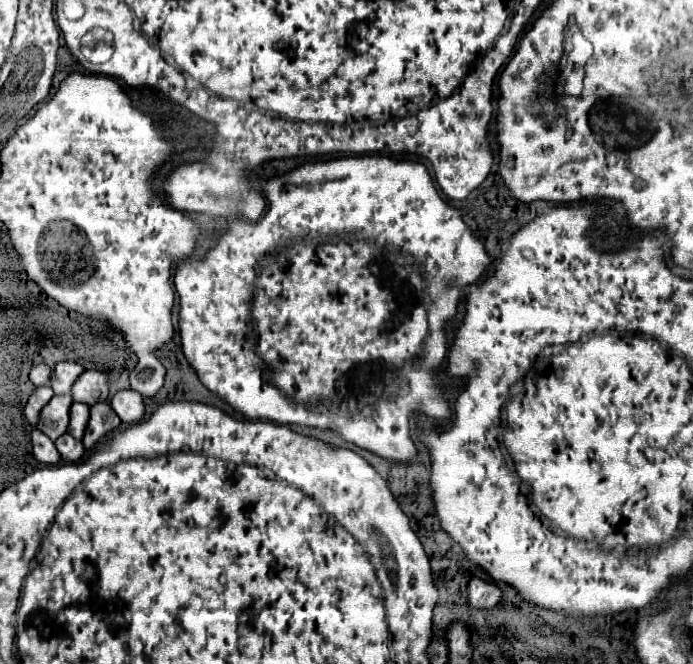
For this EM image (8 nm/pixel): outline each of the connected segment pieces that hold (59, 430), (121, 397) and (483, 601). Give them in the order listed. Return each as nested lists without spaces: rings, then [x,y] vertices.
[[[70,394],[64,396],[54,396],[42,410],[40,414],[40,422],[38,422],[38,430],[42,430],[48,438],[56,440],[62,434],[66,434],[68,430],[68,422],[70,422],[70,406],[72,406],[72,398]]]
[[[122,390],[118,392],[110,406],[114,408],[114,412],[120,416],[120,420],[124,424],[136,424],[144,418],[146,414],[146,406],[144,406],[144,400],[140,394],[136,394],[134,390]]]
[[[472,578],[468,584],[468,602],[474,608],[492,608],[502,600],[502,590],[492,580]]]

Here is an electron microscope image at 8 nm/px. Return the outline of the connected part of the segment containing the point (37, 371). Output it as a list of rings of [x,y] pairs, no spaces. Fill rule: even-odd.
[[[38,364],[32,368],[30,372],[30,380],[34,386],[50,386],[50,378],[52,378],[52,368],[46,364]]]

